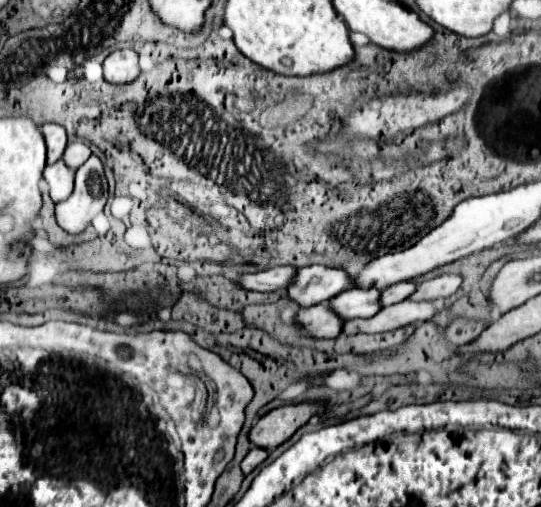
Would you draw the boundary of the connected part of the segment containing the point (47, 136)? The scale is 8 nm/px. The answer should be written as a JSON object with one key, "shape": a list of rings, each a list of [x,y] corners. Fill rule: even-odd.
{"shape":[[[46,123],[40,129],[42,129],[44,141],[46,141],[46,149],[48,149],[46,163],[52,165],[62,157],[64,149],[66,149],[66,131],[64,131],[64,127],[60,127],[56,123]]]}

